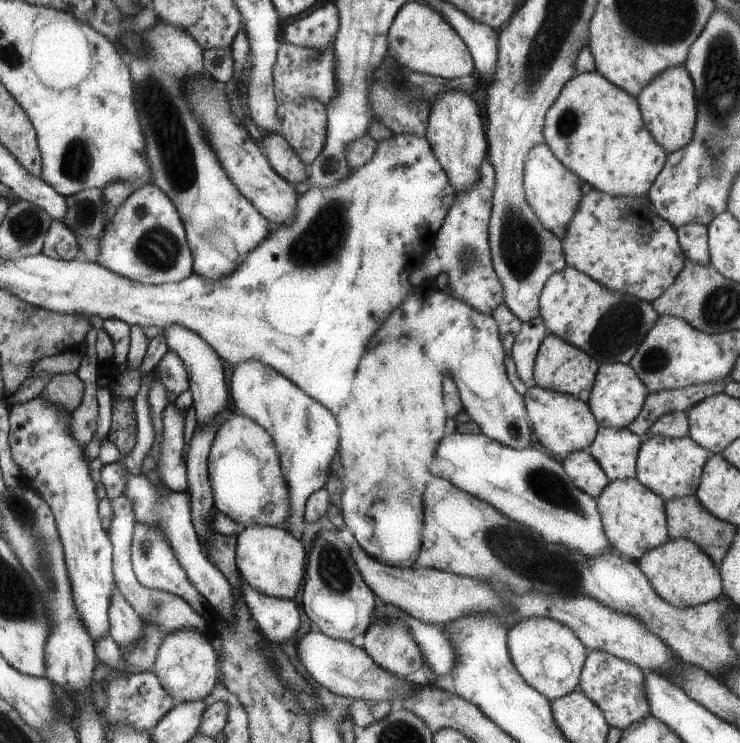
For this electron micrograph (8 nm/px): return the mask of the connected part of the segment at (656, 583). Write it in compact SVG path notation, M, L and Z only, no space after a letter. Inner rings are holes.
M667 540L665 544L643 554L637 562L657 596L675 608L695 608L713 602L723 592L723 580L717 566L691 540Z

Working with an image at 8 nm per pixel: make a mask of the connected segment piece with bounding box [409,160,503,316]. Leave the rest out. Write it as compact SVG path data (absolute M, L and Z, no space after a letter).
M485 160L479 168L479 180L469 190L455 196L453 206L449 208L441 228L433 238L433 244L423 254L421 264L409 274L411 284L425 284L429 278L435 280L441 270L447 272L447 284L451 288L451 294L487 316L491 316L493 308L503 302L503 286L495 274L495 266L489 252L489 218L493 208L493 192L495 168L489 160Z

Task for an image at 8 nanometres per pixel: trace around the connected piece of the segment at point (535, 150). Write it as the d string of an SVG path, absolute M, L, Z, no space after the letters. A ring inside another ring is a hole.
M543 142L543 144L535 144L525 160L523 160L523 190L525 190L525 200L531 206L531 210L535 212L535 216L539 218L539 222L543 224L543 228L547 228L549 232L553 232L555 236L563 238L569 220L573 218L579 200L583 198L579 192L579 182L581 178L573 172L569 172L551 152L551 148Z

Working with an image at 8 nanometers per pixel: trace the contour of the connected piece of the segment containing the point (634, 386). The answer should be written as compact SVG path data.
M603 364L597 370L595 384L589 396L589 410L595 416L599 428L627 428L635 416L641 412L645 396L649 394L647 386L637 378L635 370L629 364Z

